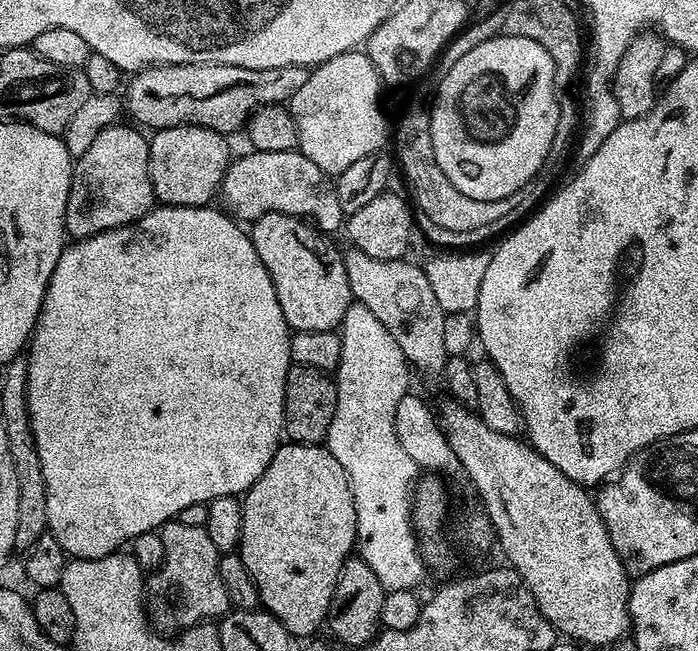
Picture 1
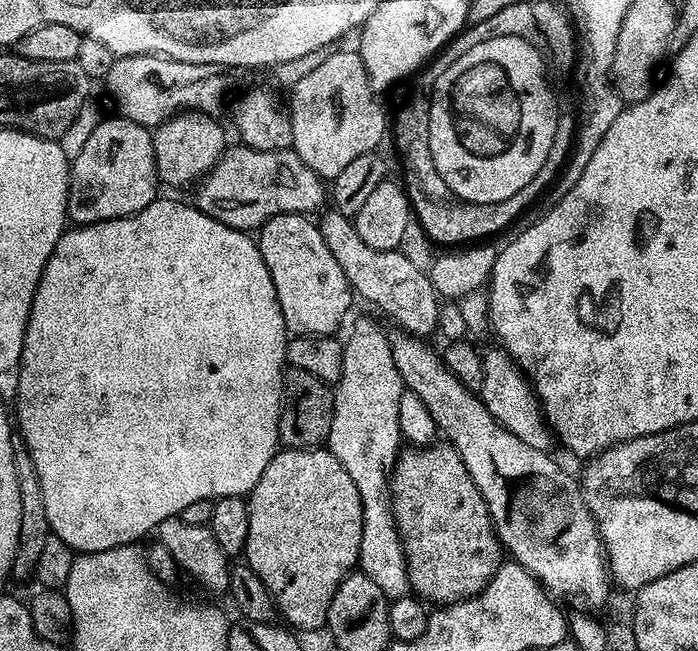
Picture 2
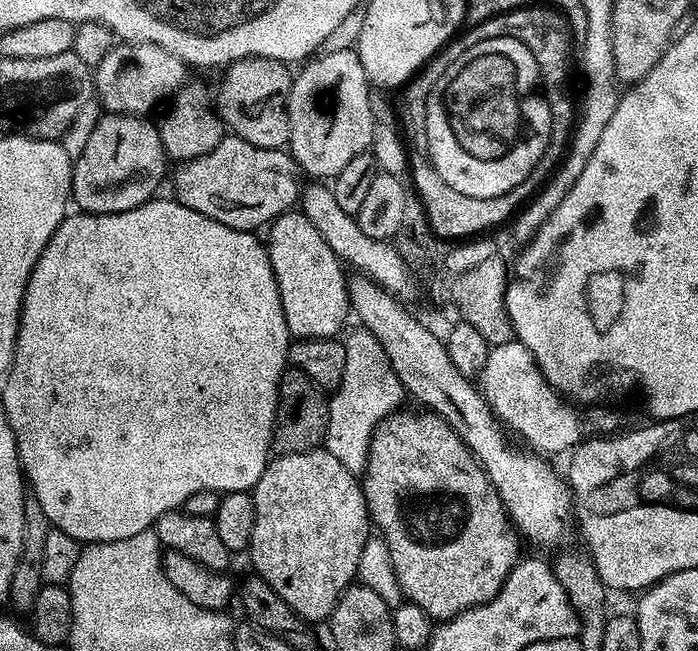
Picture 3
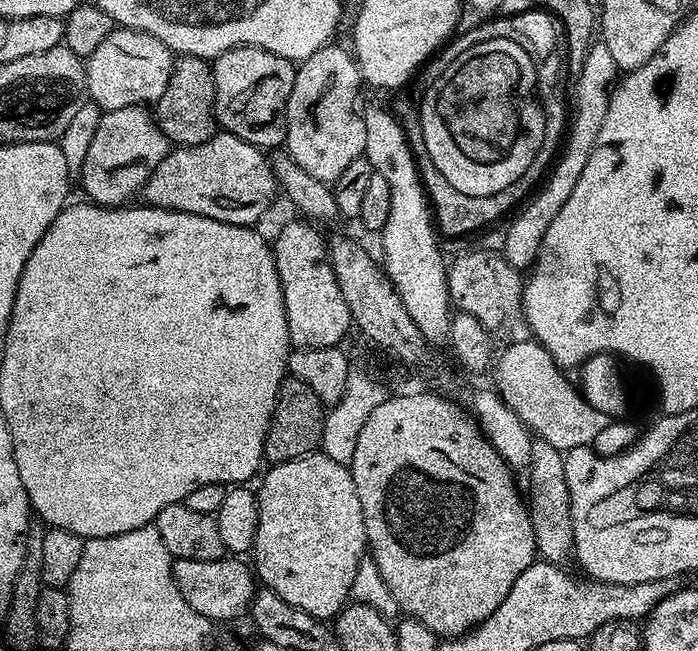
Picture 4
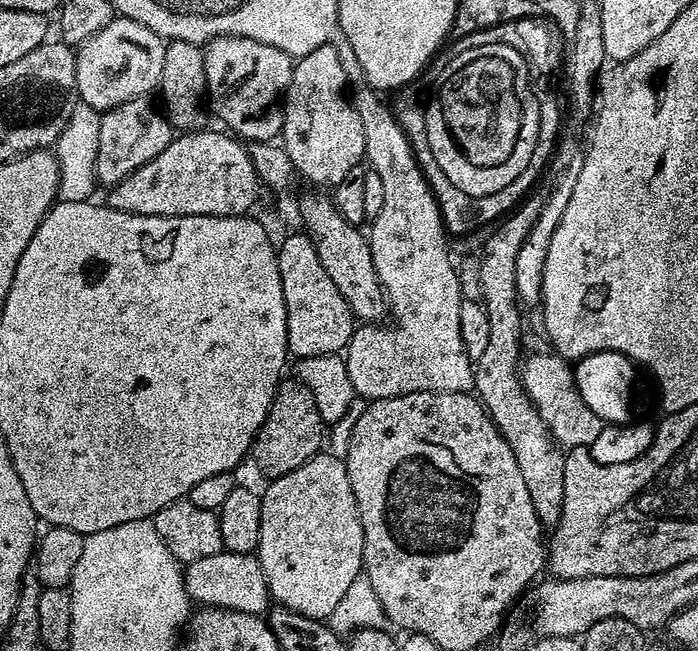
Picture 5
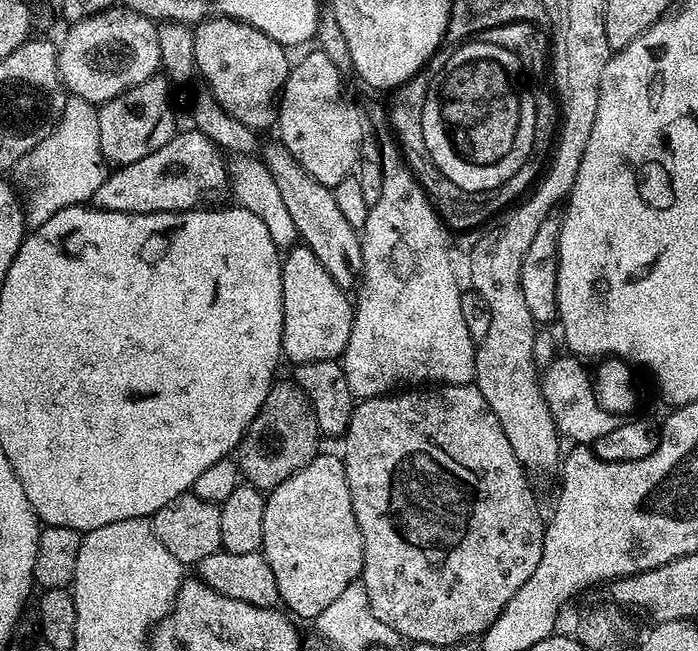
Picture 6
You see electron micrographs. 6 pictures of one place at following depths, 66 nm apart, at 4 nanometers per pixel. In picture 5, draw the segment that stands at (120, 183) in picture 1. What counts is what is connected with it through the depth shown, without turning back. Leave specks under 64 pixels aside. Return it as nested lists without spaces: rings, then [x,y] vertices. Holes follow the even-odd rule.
[[[141,98],[122,102],[122,106],[114,106],[101,115],[96,155],[96,178],[101,185],[111,186],[122,182],[122,178],[134,174],[138,166],[146,166],[150,158],[158,158],[158,154],[170,146],[174,139],[174,129],[163,111],[158,110],[157,105],[152,105],[150,101]]]

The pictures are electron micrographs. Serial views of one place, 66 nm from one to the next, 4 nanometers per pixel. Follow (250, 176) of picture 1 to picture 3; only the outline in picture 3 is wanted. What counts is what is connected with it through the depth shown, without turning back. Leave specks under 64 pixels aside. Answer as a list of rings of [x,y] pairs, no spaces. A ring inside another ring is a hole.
[[[225,134],[222,142],[218,142],[218,146],[210,150],[210,154],[204,154],[197,160],[185,160],[177,168],[180,169],[172,180],[176,187],[175,199],[190,210],[198,210],[198,214],[206,214],[206,218],[214,222],[222,222],[222,226],[241,228],[243,232],[260,230],[260,227],[263,229],[271,225],[277,216],[295,209],[302,195],[301,169],[284,148],[254,146],[231,134]]]

